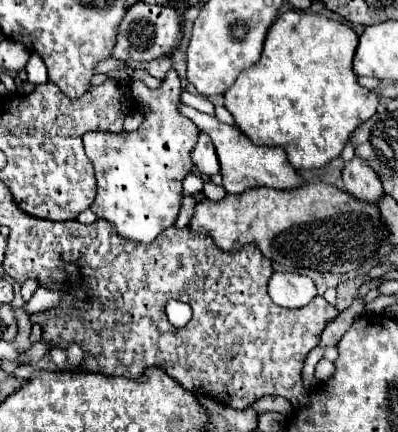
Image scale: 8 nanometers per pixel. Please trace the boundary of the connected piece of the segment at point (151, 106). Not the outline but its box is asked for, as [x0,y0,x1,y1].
[84,70,198,240]

